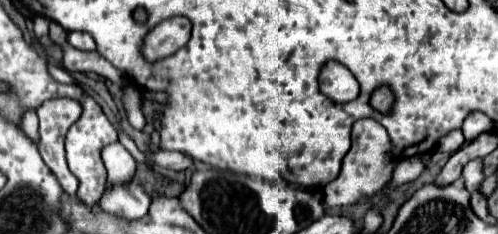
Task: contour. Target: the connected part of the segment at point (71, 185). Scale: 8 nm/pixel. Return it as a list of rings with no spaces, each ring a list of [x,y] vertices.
[[[54,98],[36,108],[36,114],[40,118],[40,156],[44,164],[56,174],[66,194],[76,194],[78,180],[68,170],[64,158],[64,136],[68,128],[80,118],[82,106],[72,98]]]

